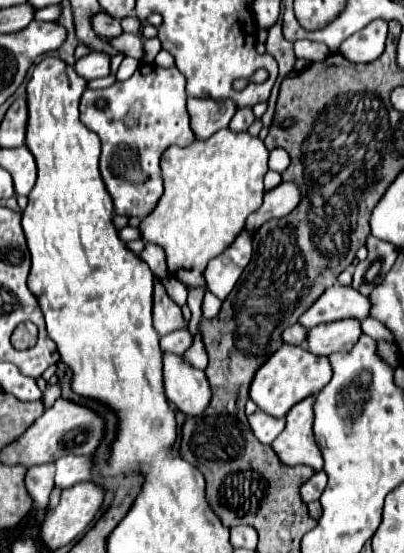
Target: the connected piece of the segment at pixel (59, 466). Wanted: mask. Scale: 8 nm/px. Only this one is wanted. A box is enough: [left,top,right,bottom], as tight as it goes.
[55,457,91,489]

